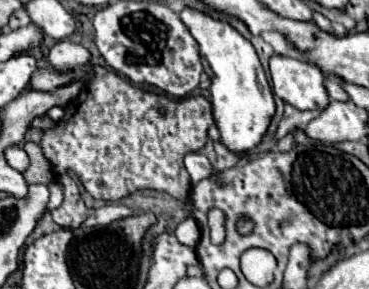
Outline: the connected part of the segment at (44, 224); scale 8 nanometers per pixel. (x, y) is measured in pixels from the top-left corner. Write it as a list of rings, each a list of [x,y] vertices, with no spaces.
[[[45,212],[41,218],[39,218],[39,222],[37,222],[37,226],[35,226],[35,230],[29,234],[29,237],[27,238],[25,245],[20,250],[19,257],[22,261],[23,254],[25,251],[25,248],[29,243],[31,243],[32,239],[38,239],[39,236],[43,236],[43,234],[49,234],[49,232],[55,232],[59,226],[53,222],[53,218],[51,218],[51,214],[49,212]]]

